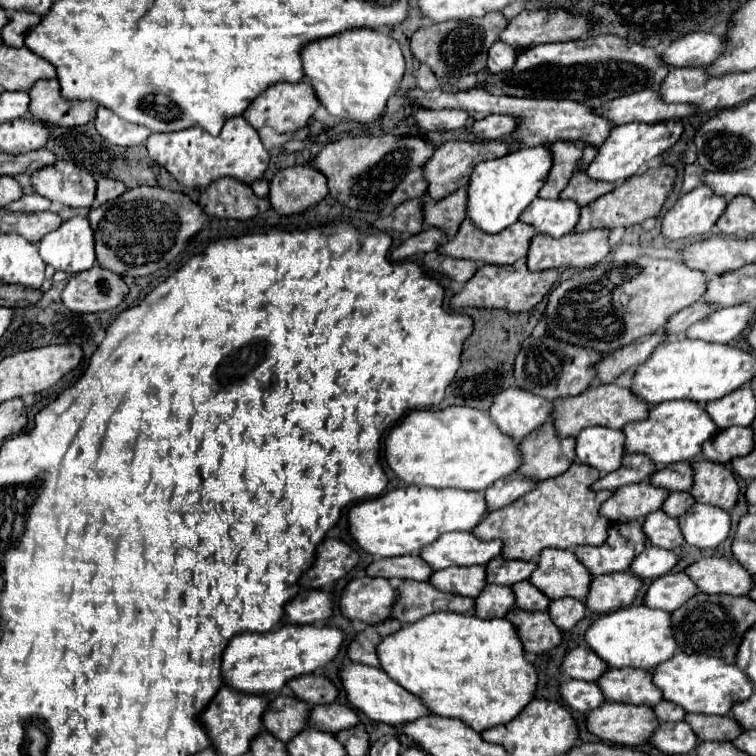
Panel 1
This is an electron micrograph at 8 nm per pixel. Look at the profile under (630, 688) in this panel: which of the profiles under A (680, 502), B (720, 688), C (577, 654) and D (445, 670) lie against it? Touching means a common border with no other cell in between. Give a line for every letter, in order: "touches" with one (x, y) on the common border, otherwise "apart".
A: apart
B: touches (656, 685)
C: touches (601, 674)
D: apart

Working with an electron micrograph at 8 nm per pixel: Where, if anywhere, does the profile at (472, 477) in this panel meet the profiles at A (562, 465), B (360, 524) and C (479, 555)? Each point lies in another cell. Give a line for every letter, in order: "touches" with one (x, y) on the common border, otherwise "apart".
A: touches (519, 456)
B: touches (443, 488)
C: apart

